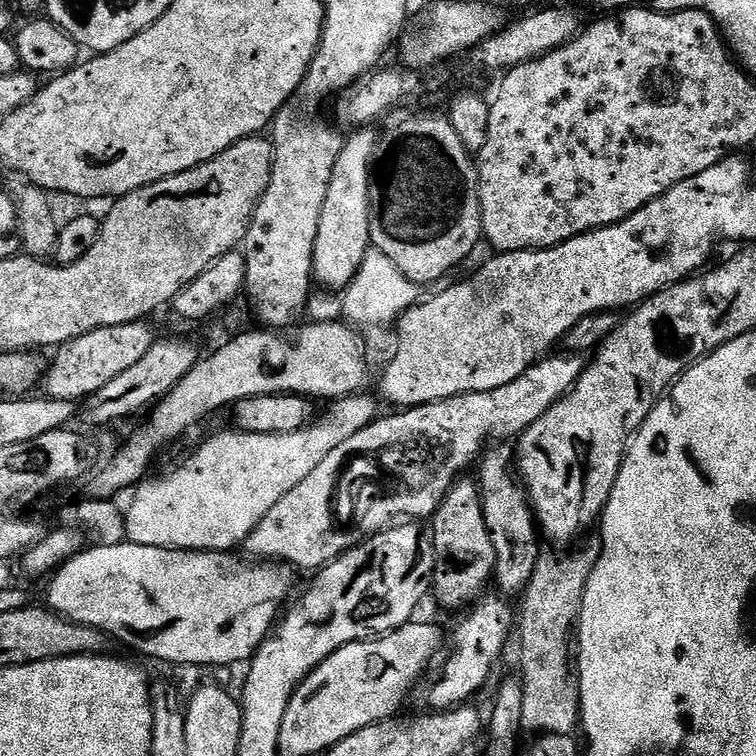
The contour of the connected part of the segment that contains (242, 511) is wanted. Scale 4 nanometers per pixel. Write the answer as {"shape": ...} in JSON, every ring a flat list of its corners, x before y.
{"shape":[[364,394,345,396,333,403,328,420,309,426,294,434,250,434,249,432,220,432,212,436,181,468,172,472,169,480,145,479,131,493,132,501,123,509,127,543,159,548,181,548,191,552,227,552,236,550,262,522,266,514,285,494,290,494,298,482,303,482,346,438,358,434,366,425,377,419,378,412,368,408]]}

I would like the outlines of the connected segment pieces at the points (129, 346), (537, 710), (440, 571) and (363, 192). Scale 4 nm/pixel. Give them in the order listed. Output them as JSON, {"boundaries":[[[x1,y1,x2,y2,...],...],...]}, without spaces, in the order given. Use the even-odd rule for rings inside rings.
{"boundaries":[[[147,319,135,320,122,326,106,326,98,330,90,330,90,334,82,334,82,338,74,338,70,342,55,349,56,356,47,365,42,381,42,392,50,399,72,400,83,402,93,396,106,382,114,382,118,374,135,366,150,346,155,344,158,336,152,333]],[[568,550,565,556,559,556,556,552,545,551,537,558,537,565,534,566,533,576,529,580,529,584,522,593,522,599,518,604,518,636,520,632,520,673,524,689,522,690,522,718,524,719,524,728,530,730,533,728,533,733,547,734,557,732,563,736,575,733,580,724,580,685,578,683,577,673,574,671,574,629,577,627,580,618,580,607,582,606,582,598,586,590,586,582,590,582,590,574,596,565,597,553,592,552,572,552,576,550]],[[461,478,455,480,438,510,430,518,430,535,432,537,432,549,434,550,434,570,432,571,431,591,436,592,436,600,444,608,467,609,480,599,484,588,493,579,495,570,494,542,490,542,490,530,486,530,486,518,484,507,480,501,480,485,475,479]],[[371,127,353,131,344,141,344,149,342,150,342,154,338,154,338,162,334,162,334,174,330,178,330,190,326,190,326,202,322,202,322,218,318,222,318,238,314,242,314,258,312,259,312,275,315,283,324,290,343,290,347,288,348,283,354,278,354,274,358,274,358,270,362,266,362,258,370,250,372,239,370,238,370,218,368,217,368,203,370,202,370,182,368,181,368,177,372,167,372,155,376,149,378,139,377,133,374,134,372,131]]]}

